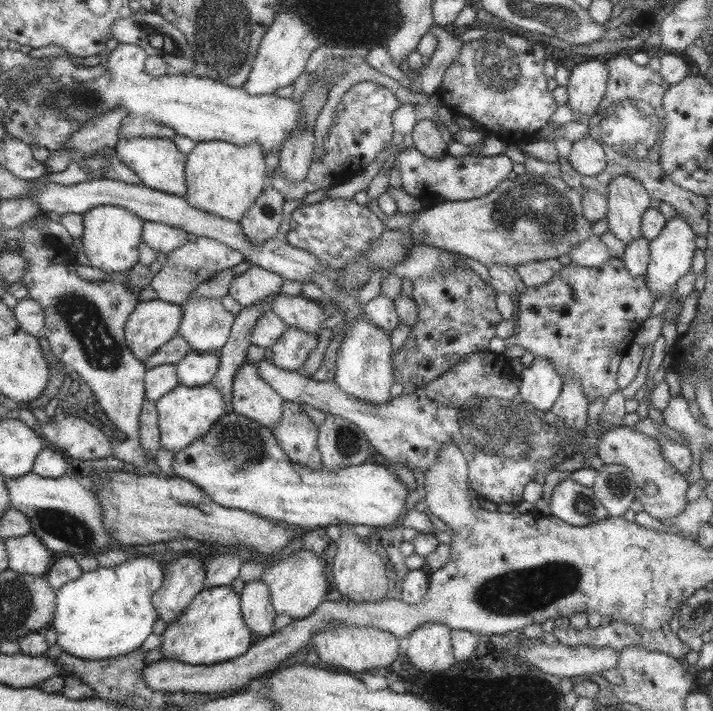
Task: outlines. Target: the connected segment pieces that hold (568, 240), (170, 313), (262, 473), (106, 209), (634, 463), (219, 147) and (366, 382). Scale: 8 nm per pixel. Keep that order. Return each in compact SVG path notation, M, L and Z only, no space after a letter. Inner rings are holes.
M524 173L521 175L516 175L514 179L508 180L507 178L499 181L499 184L485 194L485 196L472 200L465 201L445 201L437 202L432 206L428 206L425 210L419 210L417 218L410 224L408 230L421 244L427 244L435 248L441 248L447 252L457 252L457 254L463 254L477 262L481 262L485 267L488 268L492 264L500 264L505 266L510 266L515 268L517 265L537 262L540 260L556 259L561 254L567 254L570 252L572 246L577 246L581 242L585 241L592 235L593 223L588 221L585 215L582 213L582 198L578 194L578 191L574 191L567 183L562 181L562 178L554 177L550 174L544 175L532 175L529 173Z
M159 299L139 301L125 322L125 341L135 358L145 360L165 345L175 333L182 318L182 307Z
M234 413L223 414L211 426L205 436L191 442L184 449L174 454L173 476L188 480L198 486L211 502L223 508L233 508L258 514L263 518L286 522L292 527L315 530L319 526L329 526L338 522L364 524L365 526L389 526L397 520L397 516L403 510L407 488L401 484L401 480L391 474L387 468L383 468L383 462L379 460L375 464L361 464L335 471L309 471L307 467L290 462L285 452L277 444L272 432L259 426L257 422L242 415Z
M99 206L82 214L81 246L88 266L105 274L129 270L138 261L138 242L143 234L144 221L121 207Z
M621 425L607 430L607 433L599 437L595 454L603 465L617 464L625 467L627 471L631 471L632 480L637 490L637 501L642 504L643 510L649 516L659 521L661 519L673 518L678 512L683 510L683 507L687 504L685 497L688 489L686 478L683 478L679 472L675 472L671 468L671 464L661 456L661 451L656 440L633 431L633 428ZM647 482L657 486L655 494L647 495L643 492L643 487Z
M223 141L197 142L186 154L185 179L184 199L188 206L238 222L265 186L266 164L262 146L259 143L237 146Z
M380 292L365 304L361 313L353 318L353 323L344 328L340 345L336 349L336 370L333 378L339 390L371 406L385 404L392 399L389 387L393 383L393 366L390 363L393 350L388 334L398 322L393 301Z

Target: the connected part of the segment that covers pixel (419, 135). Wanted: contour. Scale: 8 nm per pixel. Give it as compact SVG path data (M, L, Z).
M423 119L417 121L410 132L412 147L423 156L437 160L447 154L447 145L441 139L437 125L433 121Z

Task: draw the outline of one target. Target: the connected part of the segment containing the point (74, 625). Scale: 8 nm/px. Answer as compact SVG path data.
M135 554L125 559L120 565L97 567L89 572L82 572L79 578L66 582L56 590L53 630L57 633L56 643L63 653L82 659L99 660L118 657L139 649L143 640L151 634L157 613L152 602L152 594L156 592L164 580L164 566L151 559L151 556Z

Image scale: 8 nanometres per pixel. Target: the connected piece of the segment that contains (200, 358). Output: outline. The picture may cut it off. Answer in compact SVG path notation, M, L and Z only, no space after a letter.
M218 351L189 352L176 365L179 384L188 387L206 385L215 377L220 365Z

